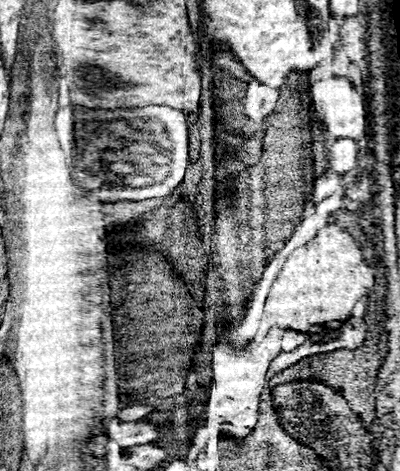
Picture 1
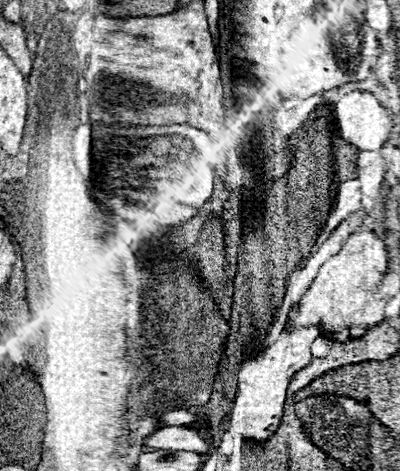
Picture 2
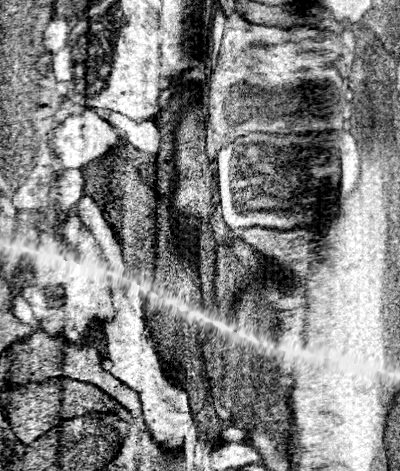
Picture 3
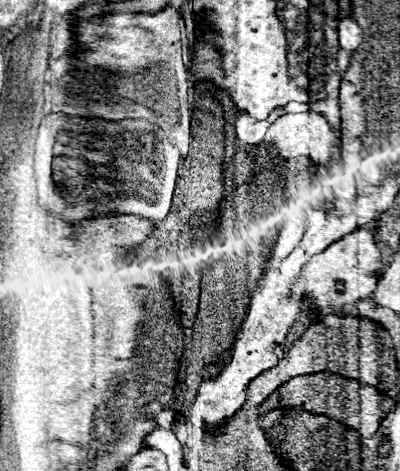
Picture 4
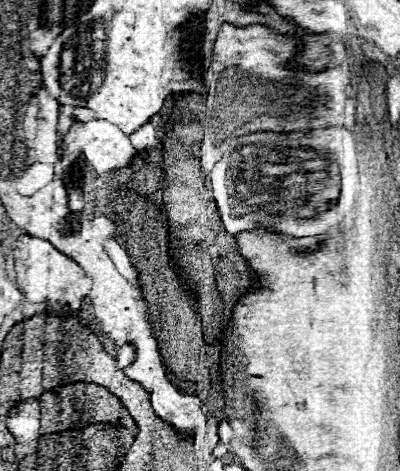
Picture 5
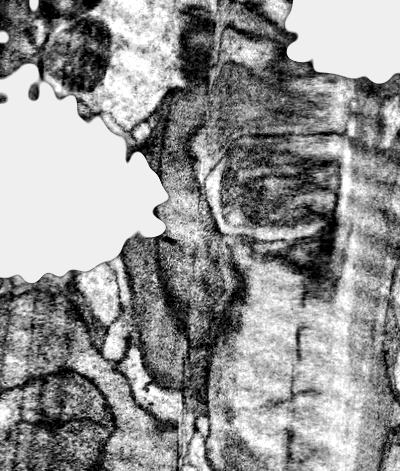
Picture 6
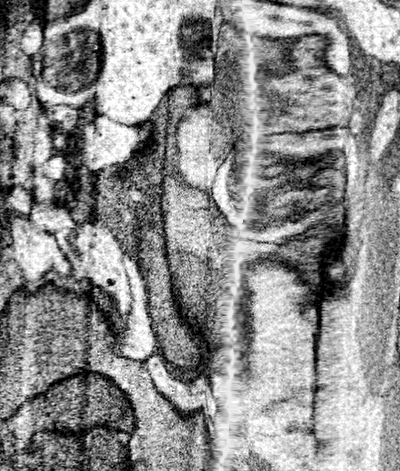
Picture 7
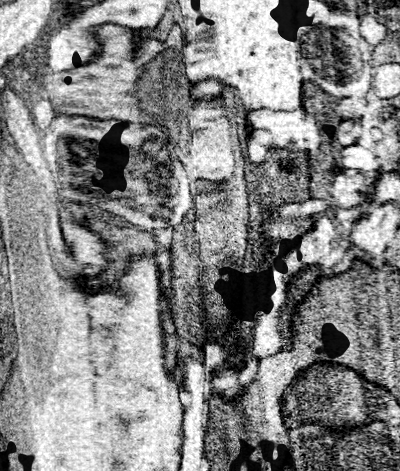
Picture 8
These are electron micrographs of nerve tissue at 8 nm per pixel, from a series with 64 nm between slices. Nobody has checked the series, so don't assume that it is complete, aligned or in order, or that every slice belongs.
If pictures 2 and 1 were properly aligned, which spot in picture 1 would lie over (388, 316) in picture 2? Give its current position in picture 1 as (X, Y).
(359, 306)

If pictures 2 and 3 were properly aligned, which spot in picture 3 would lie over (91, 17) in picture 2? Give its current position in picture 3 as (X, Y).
(337, 26)

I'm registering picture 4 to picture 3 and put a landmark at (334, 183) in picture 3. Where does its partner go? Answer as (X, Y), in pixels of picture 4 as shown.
(60, 167)

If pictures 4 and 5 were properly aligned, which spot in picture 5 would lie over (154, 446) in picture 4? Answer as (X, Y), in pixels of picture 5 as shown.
(239, 462)

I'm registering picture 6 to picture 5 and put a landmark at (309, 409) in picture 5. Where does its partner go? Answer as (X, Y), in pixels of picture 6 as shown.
(288, 415)

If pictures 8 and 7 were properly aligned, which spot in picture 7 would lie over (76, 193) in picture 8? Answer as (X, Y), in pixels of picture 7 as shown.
(329, 202)

